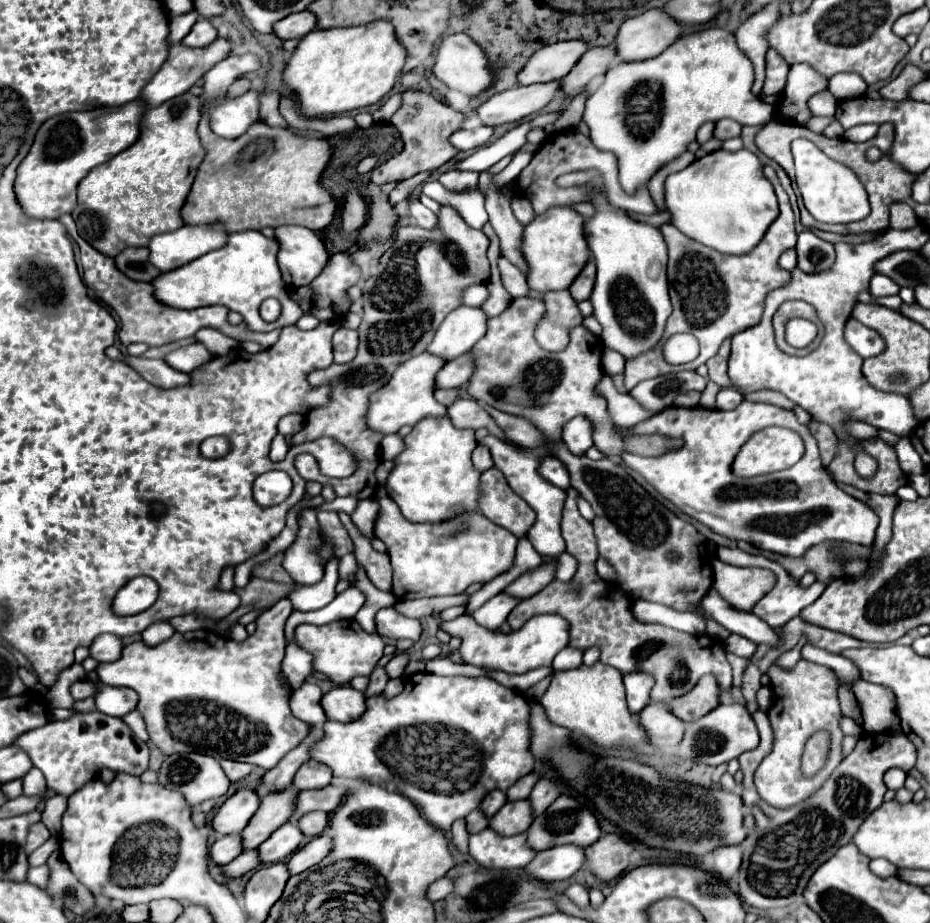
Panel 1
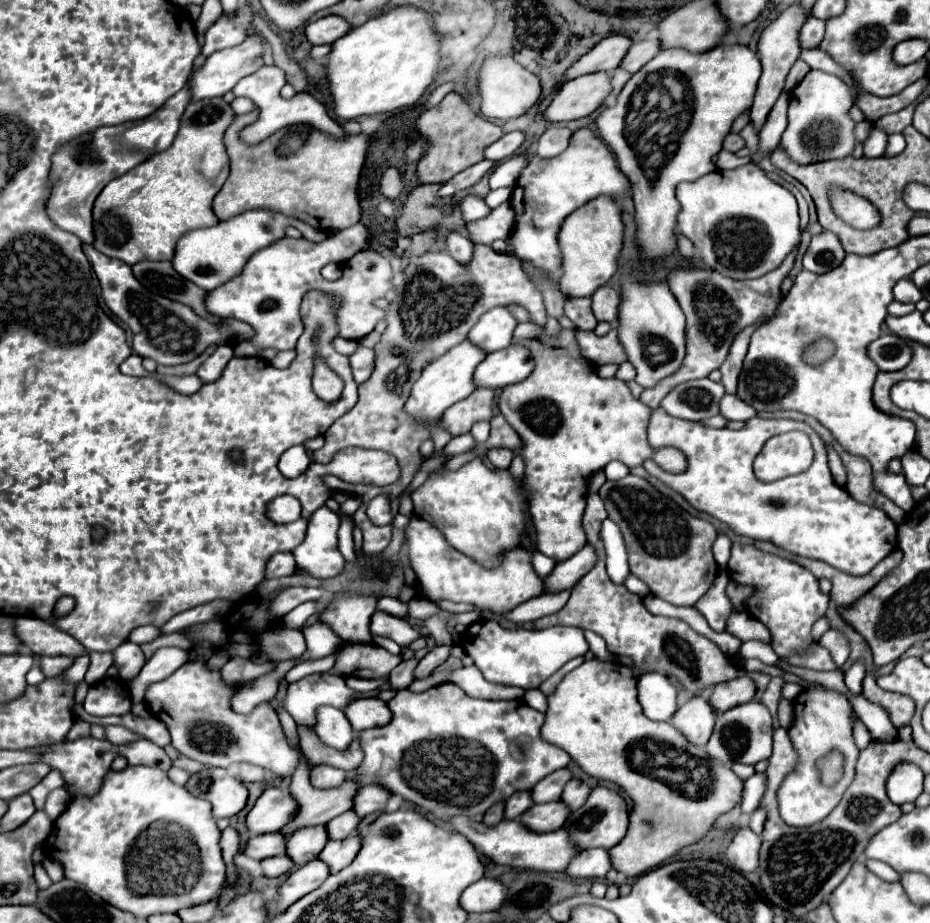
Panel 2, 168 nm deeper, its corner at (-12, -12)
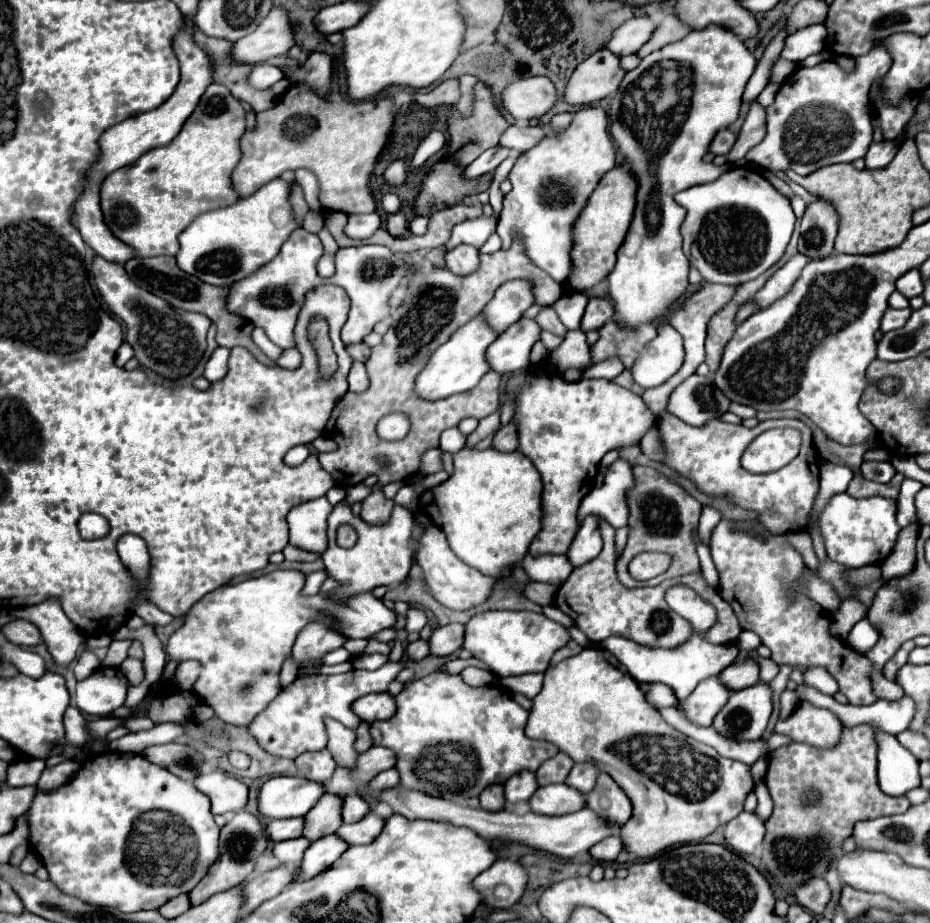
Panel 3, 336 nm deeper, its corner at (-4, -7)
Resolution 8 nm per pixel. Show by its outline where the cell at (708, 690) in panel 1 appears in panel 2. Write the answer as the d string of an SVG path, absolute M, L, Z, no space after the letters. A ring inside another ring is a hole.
M740 674L734 680L720 682L714 686L710 704L716 708L716 712L726 712L728 708L734 708L736 704L744 704L752 700L756 694L756 684L748 674Z

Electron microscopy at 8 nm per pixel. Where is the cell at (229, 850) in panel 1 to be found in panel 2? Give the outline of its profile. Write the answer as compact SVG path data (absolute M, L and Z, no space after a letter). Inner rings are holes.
M272 832L272 834L260 834L260 836L254 836L244 854L254 858L254 860L264 860L268 856L278 856L278 854L284 854L286 852L286 842L288 838L282 834L282 832Z

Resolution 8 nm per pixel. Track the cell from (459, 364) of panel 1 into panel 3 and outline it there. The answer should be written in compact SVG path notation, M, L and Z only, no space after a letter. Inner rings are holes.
M520 319L488 347L486 361L492 371L504 375L530 365L530 349L540 339L540 325L534 319Z

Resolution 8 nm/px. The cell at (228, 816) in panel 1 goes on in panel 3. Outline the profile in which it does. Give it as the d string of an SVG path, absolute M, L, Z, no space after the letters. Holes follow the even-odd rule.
M272 777L258 791L258 811L270 819L300 817L322 797L322 785L300 777Z

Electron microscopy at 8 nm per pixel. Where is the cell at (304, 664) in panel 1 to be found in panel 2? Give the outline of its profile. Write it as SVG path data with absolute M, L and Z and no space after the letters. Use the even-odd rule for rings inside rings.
M320 672L320 674L306 676L294 684L288 684L288 690L282 702L276 704L276 698L274 698L270 706L274 712L278 710L278 706L282 706L298 726L306 726L314 730L316 710L320 706L334 706L344 710L354 698L356 698L356 692L346 686L344 678L330 676L328 672Z

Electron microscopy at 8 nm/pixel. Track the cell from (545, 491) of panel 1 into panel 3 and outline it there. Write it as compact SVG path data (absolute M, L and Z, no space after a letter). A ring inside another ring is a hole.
M540 363L530 373L520 371L506 383L506 393L516 403L514 411L514 425L518 429L518 451L524 453L538 473L542 475L544 491L542 491L542 529L530 543L530 553L536 555L560 555L566 553L570 543L574 541L574 535L578 533L580 521L578 521L578 507L580 501L594 489L594 479L598 473L598 465L602 457L612 449L624 449L630 445L638 445L646 431L654 425L656 417L652 411L648 411L648 405L642 401L640 395L612 383L606 379L582 379L576 383L570 383L562 379L550 363Z

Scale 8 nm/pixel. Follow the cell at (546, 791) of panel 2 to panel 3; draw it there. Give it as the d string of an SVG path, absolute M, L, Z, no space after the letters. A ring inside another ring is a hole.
M558 753L556 757L540 765L540 769L536 771L536 781L540 787L550 783L564 783L572 767L574 767L574 761L566 753Z

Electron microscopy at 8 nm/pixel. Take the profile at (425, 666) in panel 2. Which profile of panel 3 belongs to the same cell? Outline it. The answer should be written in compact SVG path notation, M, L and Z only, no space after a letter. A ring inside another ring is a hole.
M450 623L444 627L434 629L428 645L430 645L430 655L434 657L448 657L456 649L460 649L464 637L464 625L462 623Z

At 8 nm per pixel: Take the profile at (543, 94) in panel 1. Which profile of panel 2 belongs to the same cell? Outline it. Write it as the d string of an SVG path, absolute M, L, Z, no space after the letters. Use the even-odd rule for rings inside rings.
M594 72L568 80L544 112L550 122L568 122L598 110L612 92L612 74Z

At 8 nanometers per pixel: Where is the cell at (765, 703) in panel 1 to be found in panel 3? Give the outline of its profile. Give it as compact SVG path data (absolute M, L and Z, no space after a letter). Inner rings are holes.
M784 691L782 695L780 695L780 719L786 719L794 709L796 709L796 705L798 705L798 695L796 695L796 691Z

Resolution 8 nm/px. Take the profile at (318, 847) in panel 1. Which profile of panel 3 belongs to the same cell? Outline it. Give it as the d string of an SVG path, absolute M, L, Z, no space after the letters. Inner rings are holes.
M366 815L358 823L342 825L336 833L340 833L340 839L344 839L348 845L368 845L380 835L382 827L384 827L384 819Z

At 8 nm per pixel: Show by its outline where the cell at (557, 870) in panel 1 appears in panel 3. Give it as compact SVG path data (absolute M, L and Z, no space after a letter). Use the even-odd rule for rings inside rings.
M610 835L608 839L602 839L602 841L596 843L594 847L590 847L588 853L590 853L592 859L598 861L598 863L612 863L612 861L618 857L620 851L622 851L622 841L620 841L620 837Z

